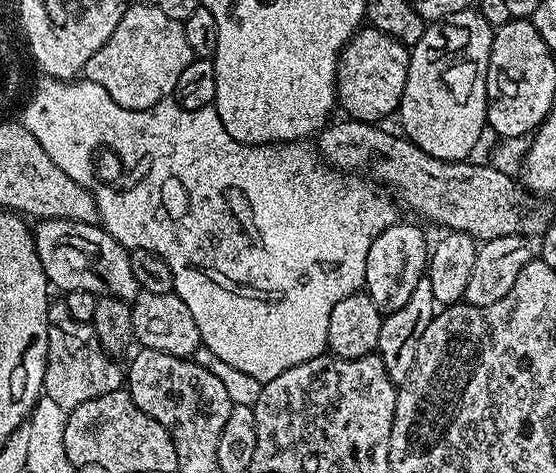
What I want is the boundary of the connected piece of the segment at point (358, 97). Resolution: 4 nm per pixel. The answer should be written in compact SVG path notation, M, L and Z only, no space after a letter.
M372 27L358 29L341 50L341 58L337 61L337 99L340 108L345 108L352 120L370 123L384 122L384 117L391 116L393 112L396 114L402 108L401 100L409 85L409 53L407 46L391 39L391 35L383 35L383 31Z

